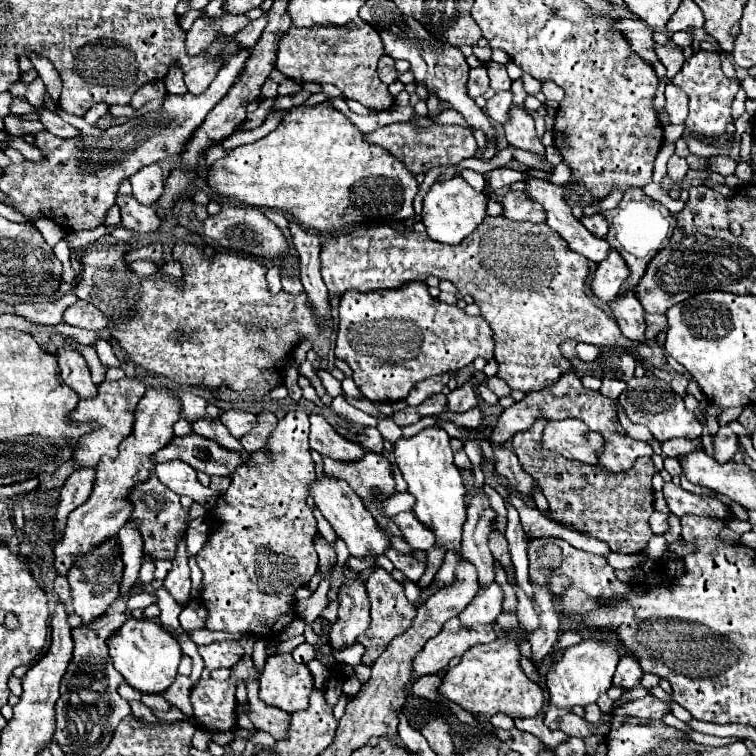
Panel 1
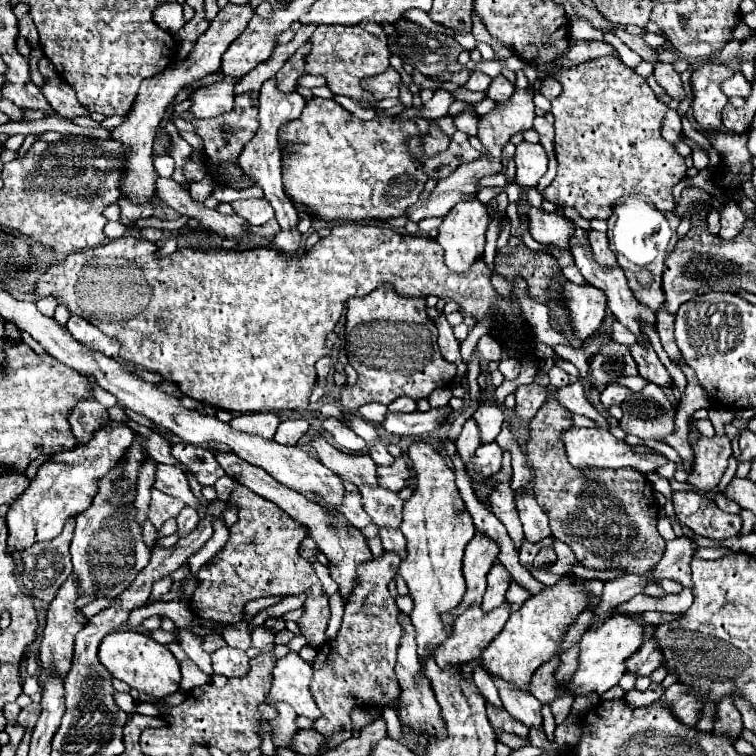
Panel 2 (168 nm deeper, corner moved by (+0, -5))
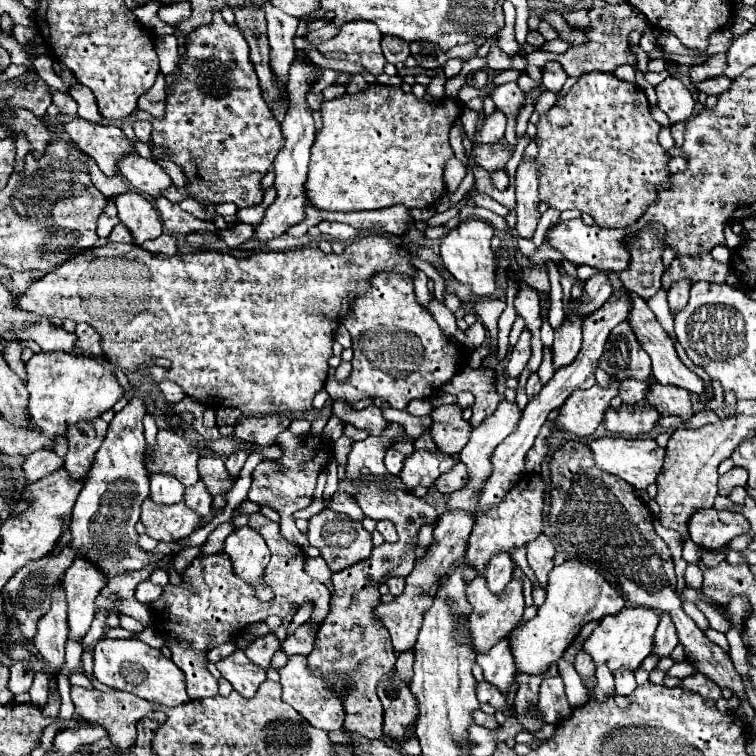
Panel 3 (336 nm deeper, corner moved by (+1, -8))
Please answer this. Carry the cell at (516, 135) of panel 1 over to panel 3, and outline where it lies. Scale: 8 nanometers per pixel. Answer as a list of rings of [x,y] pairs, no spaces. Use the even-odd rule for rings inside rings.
[[[536,160],[520,162],[516,170],[516,234],[520,238],[532,238],[540,220],[540,196],[538,196],[538,168]]]

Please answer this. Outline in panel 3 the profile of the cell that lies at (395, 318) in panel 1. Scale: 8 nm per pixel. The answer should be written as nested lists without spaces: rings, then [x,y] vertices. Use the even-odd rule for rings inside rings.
[[[378,272],[370,278],[370,288],[366,294],[356,296],[354,304],[342,318],[342,324],[352,334],[352,374],[340,382],[336,378],[328,378],[326,392],[332,400],[344,398],[350,404],[362,398],[384,398],[392,408],[404,410],[412,400],[430,398],[438,388],[452,380],[452,376],[462,368],[462,354],[458,342],[444,336],[432,314],[418,304],[412,276],[396,274],[396,272]]]

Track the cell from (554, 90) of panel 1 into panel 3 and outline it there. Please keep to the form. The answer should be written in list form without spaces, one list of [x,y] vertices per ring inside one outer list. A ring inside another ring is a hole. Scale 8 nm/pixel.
[[[546,62],[546,64],[542,66],[542,84],[544,84],[548,90],[560,92],[562,86],[564,86],[564,82],[566,82],[566,78],[568,78],[568,76],[566,76],[562,64],[558,64],[558,62]]]

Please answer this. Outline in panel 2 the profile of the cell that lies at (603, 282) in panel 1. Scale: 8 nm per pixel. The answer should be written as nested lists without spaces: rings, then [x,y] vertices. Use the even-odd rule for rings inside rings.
[[[563,283],[563,299],[571,311],[571,323],[579,339],[593,335],[607,311],[607,295],[593,285]]]

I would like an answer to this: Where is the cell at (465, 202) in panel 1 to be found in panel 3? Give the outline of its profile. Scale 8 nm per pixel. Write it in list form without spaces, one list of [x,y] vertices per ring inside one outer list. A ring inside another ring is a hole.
[[[468,220],[450,230],[442,244],[440,244],[440,258],[446,266],[446,270],[460,282],[468,284],[474,296],[488,296],[496,290],[494,276],[496,276],[496,262],[494,262],[494,252],[490,248],[490,240],[494,236],[494,230],[490,224],[482,220]]]

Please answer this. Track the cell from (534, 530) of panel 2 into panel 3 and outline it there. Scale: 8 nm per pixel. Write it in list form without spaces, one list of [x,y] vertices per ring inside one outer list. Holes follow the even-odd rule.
[[[544,534],[544,536],[540,536],[538,542],[530,542],[526,546],[526,550],[528,550],[528,564],[534,570],[536,580],[540,582],[542,588],[546,588],[548,572],[554,568],[552,558],[554,558],[554,552],[556,552],[550,538],[546,538],[546,534]]]

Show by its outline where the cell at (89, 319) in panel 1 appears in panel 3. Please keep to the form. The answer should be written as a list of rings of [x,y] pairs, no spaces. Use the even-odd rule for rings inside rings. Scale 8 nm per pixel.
[[[76,324],[76,346],[82,350],[82,354],[92,356],[92,358],[100,358],[102,356],[102,344],[100,344],[100,336],[96,336],[98,332],[94,332],[92,326],[88,324]]]

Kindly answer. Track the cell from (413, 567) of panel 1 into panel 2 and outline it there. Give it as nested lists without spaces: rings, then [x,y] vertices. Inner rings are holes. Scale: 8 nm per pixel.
[[[383,529],[381,531],[381,541],[383,541],[383,549],[385,551],[393,551],[397,553],[401,559],[405,557],[405,537],[403,533],[397,529],[397,531],[389,531],[389,529]]]

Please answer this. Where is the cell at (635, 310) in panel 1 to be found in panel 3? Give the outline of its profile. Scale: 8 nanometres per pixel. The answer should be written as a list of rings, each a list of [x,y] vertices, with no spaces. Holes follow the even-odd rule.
[[[655,382],[646,392],[646,400],[654,404],[662,416],[678,416],[682,422],[688,422],[694,416],[690,392],[682,388]]]

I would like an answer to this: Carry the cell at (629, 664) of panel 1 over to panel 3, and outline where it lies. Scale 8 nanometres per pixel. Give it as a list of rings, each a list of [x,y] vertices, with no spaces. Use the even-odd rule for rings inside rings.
[[[662,614],[662,616],[660,616],[660,626],[658,626],[658,630],[656,630],[654,654],[668,656],[676,646],[678,646],[676,626],[674,626],[674,622],[672,622],[670,614]]]

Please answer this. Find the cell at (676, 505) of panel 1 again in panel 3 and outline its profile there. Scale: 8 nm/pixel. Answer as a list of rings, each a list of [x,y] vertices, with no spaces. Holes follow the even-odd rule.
[[[714,508],[698,512],[690,520],[690,538],[694,544],[704,546],[704,550],[720,550],[740,534],[750,530],[750,522],[740,512],[718,512]]]

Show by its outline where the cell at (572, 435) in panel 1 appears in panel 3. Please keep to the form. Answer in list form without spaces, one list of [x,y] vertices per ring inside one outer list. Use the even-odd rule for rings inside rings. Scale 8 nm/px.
[[[606,436],[600,440],[594,440],[590,444],[590,450],[594,454],[594,460],[598,462],[598,468],[602,468],[604,472],[616,474],[622,480],[626,480],[628,484],[632,484],[634,488],[648,488],[650,484],[656,482],[658,474],[662,472],[662,464],[664,464],[664,456],[666,456],[666,448],[658,446],[656,440],[652,438],[624,438],[624,436]]]

